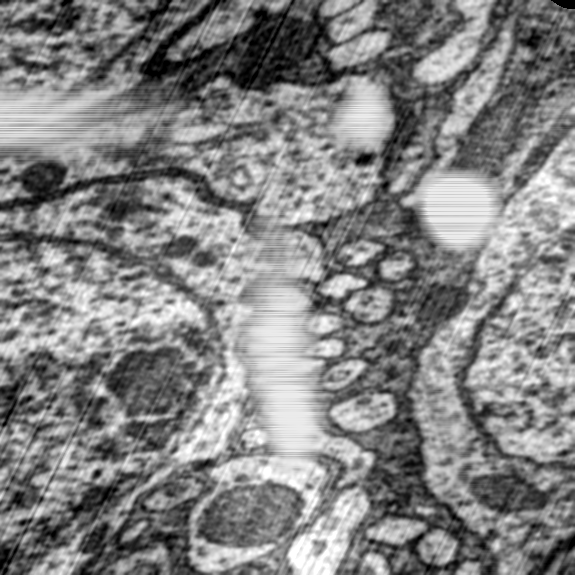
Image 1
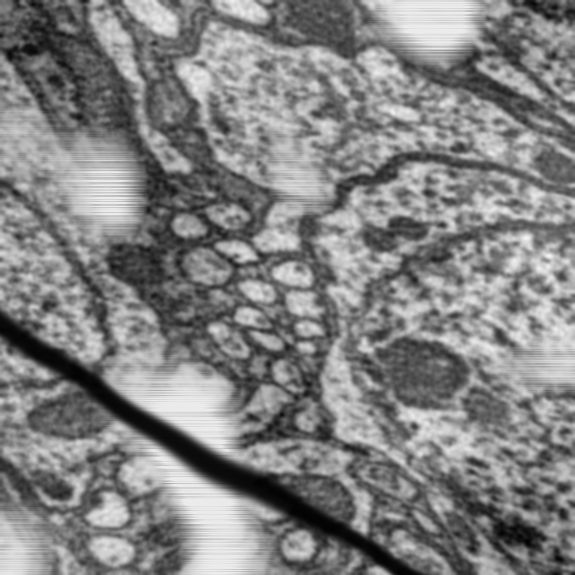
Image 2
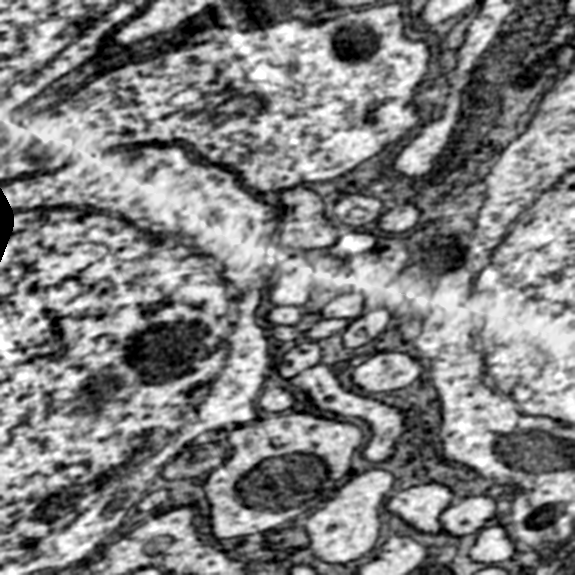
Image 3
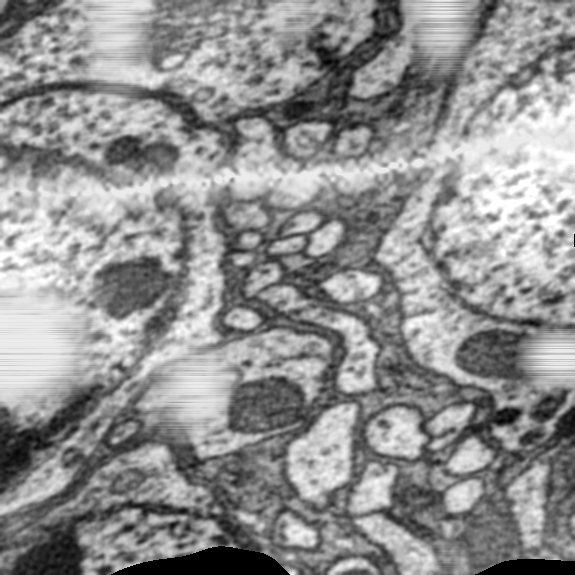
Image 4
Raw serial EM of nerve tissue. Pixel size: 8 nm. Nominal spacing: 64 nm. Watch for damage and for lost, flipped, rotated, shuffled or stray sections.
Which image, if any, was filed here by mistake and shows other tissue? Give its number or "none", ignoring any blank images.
none

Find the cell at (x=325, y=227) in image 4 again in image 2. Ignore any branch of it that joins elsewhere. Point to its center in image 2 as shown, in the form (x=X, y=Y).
(x=230, y=343)

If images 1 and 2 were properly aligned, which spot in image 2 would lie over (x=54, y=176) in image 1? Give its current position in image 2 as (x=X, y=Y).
(x=544, y=166)

